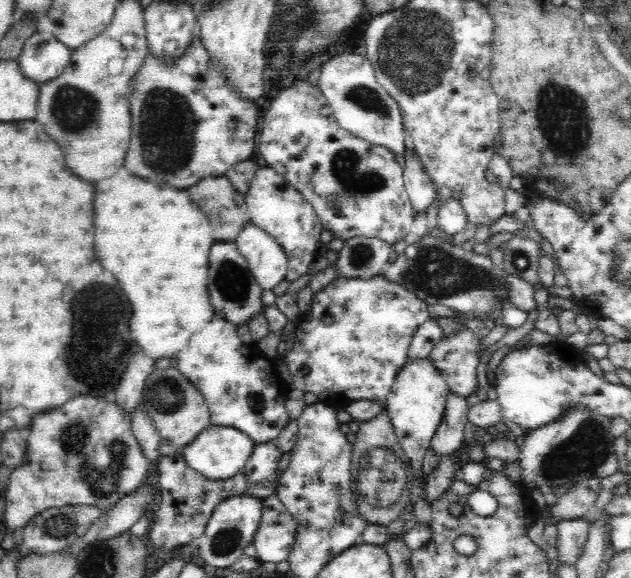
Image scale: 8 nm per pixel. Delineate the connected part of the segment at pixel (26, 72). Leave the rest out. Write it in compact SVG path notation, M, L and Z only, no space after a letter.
M37 31L26 40L17 59L22 75L42 84L66 70L72 53L70 47L61 43L53 32Z

